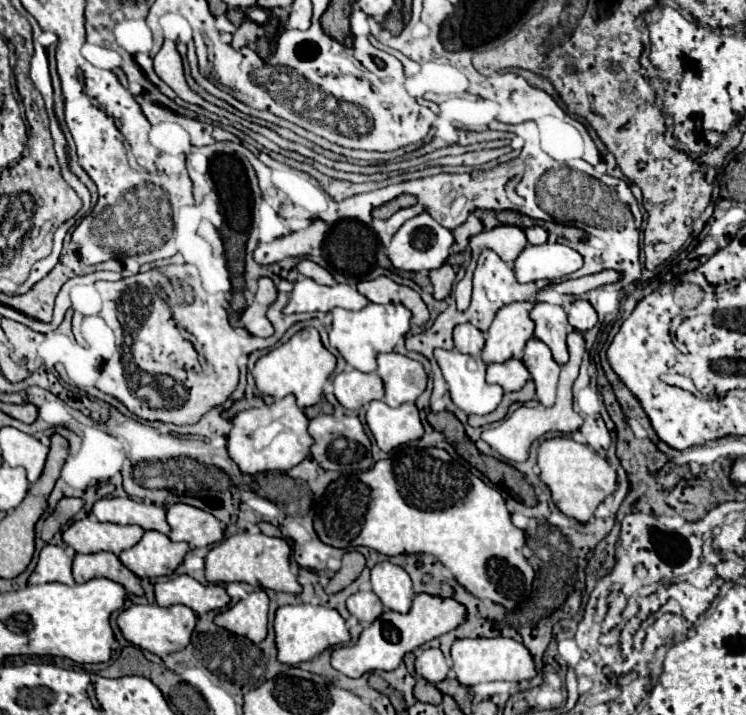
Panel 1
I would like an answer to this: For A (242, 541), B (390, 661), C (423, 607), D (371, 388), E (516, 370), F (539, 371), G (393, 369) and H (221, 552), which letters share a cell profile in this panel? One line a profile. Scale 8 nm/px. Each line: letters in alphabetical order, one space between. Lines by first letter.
A H
B C
D
E
F
G

